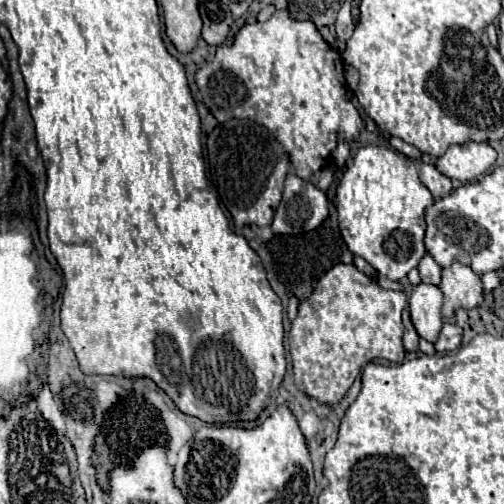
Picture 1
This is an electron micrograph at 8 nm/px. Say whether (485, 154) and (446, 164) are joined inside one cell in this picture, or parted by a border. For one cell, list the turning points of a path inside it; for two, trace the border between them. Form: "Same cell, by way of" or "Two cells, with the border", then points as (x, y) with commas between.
Same cell, by way of (471, 167), (455, 172)

